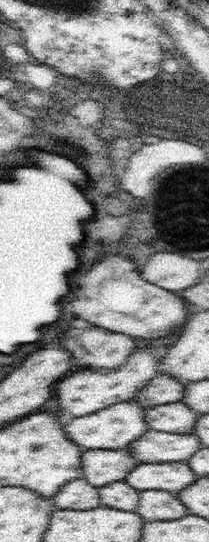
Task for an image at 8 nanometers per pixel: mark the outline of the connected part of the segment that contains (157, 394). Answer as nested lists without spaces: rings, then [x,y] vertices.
[[[160,372],[143,388],[140,388],[133,399],[144,409],[155,407],[155,405],[177,403],[183,400],[186,384],[188,383],[180,383],[173,377]]]

